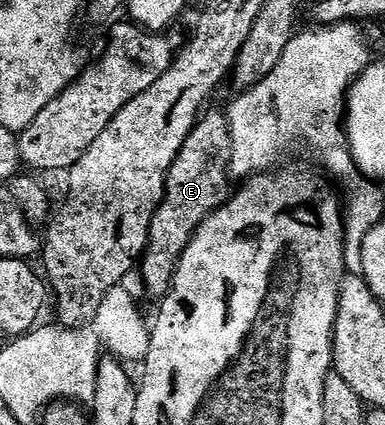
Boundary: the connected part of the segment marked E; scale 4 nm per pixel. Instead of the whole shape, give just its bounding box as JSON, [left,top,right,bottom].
[141,113,233,300]

